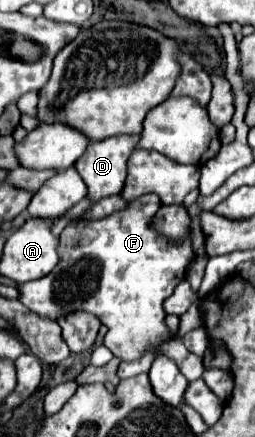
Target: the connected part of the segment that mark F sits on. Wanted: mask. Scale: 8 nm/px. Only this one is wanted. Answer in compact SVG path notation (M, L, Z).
M153 193L133 199L129 205L121 195L91 203L79 217L79 223L63 229L57 249L59 263L51 275L19 285L19 301L49 319L59 319L71 311L91 311L109 327L105 345L115 357L135 361L143 357L147 349L159 357L159 347L171 341L163 301L185 279L185 271L195 255L191 235L183 235L179 243L171 243L171 239L159 235L151 225L159 207L161 201Z

